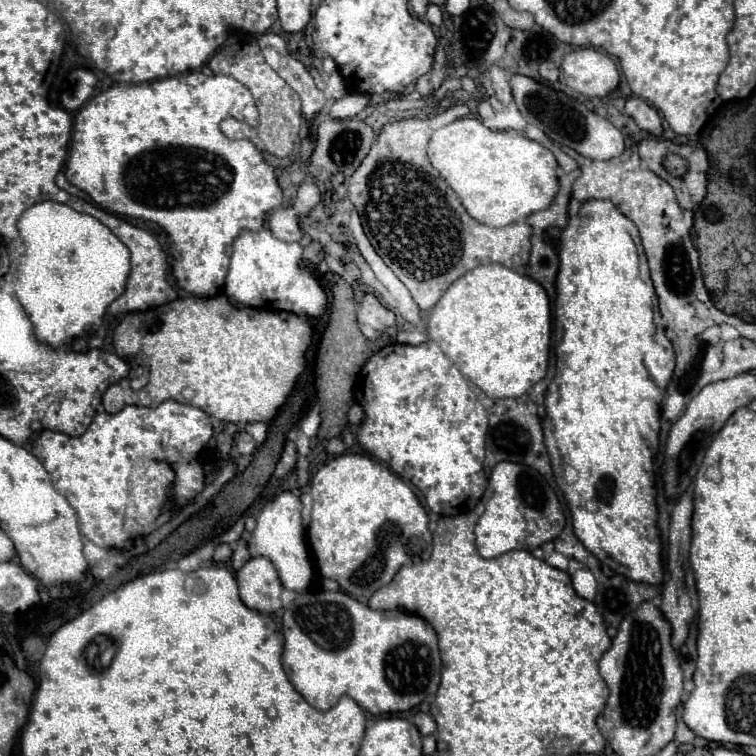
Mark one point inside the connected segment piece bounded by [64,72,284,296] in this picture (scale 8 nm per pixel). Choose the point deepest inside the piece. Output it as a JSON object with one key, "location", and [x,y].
{"location":[132,146]}

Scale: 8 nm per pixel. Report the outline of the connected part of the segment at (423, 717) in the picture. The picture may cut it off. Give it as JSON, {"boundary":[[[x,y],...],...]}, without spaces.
{"boundary":[[[418,712],[418,714],[414,716],[414,724],[416,724],[416,728],[420,730],[422,736],[426,736],[426,734],[434,734],[434,732],[436,732],[436,722],[434,722],[434,718],[432,718],[430,714]]]}

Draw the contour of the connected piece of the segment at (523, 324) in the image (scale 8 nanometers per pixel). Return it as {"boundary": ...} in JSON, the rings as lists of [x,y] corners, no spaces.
{"boundary":[[[502,264],[476,266],[460,276],[432,308],[426,322],[426,334],[438,342],[460,372],[482,388],[490,398],[514,398],[526,394],[546,376],[551,340],[550,302],[544,288],[528,276],[516,274]]]}

